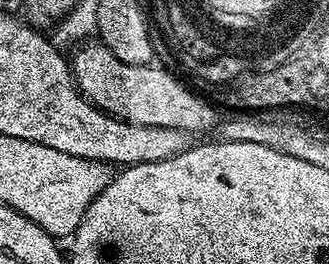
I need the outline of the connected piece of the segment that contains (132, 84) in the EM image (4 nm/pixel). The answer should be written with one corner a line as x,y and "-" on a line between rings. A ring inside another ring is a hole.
98,40
80,45
75,52
69,58
75,85
91,105
111,117
138,126
177,128
193,136
198,136
202,130
216,129
214,108
201,95
194,94
185,83
178,82
169,71
162,70
156,64
125,64
125,60
117,60
117,56
113,56
113,52
109,52
109,48

